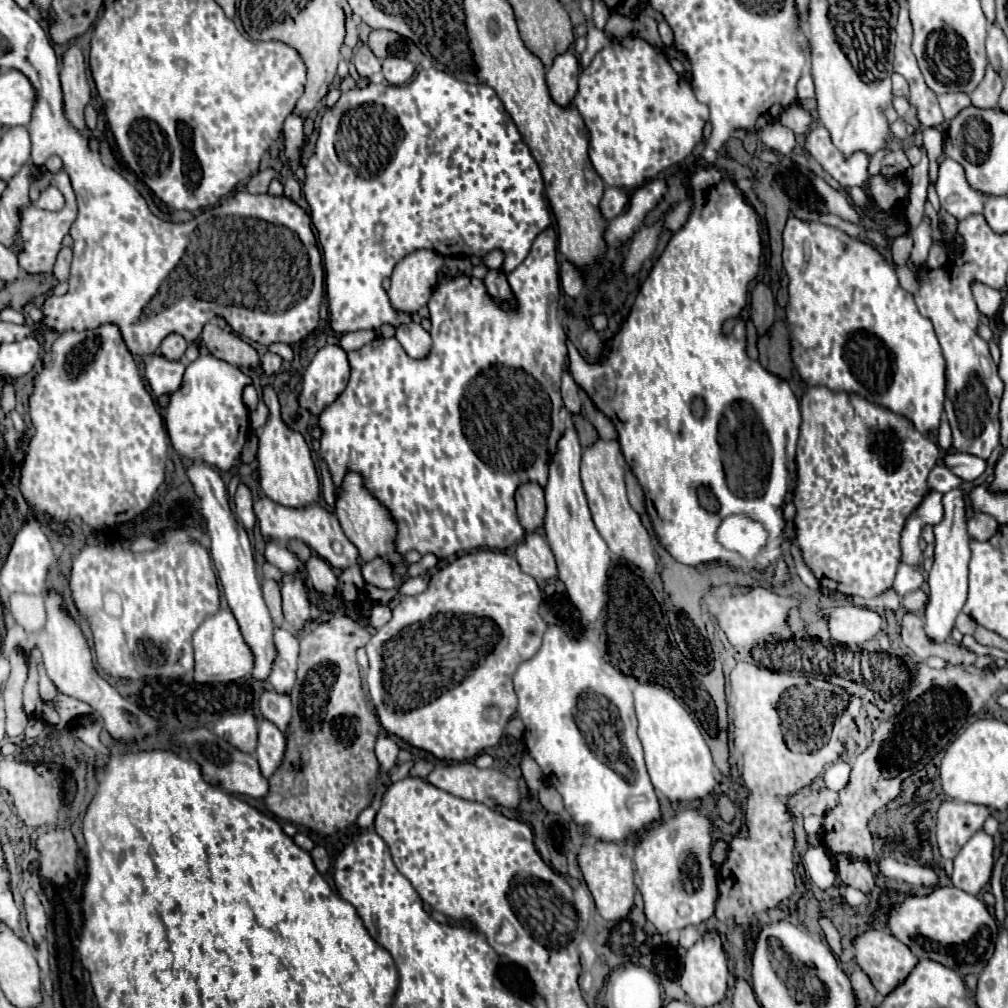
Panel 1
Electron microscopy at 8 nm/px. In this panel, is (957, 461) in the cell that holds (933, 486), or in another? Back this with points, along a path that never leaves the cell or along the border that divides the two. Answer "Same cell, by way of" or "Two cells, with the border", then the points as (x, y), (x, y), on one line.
Two cells, with the border (940, 462), (945, 464), (945, 467), (949, 468), (952, 474), (955, 474), (964, 481)

